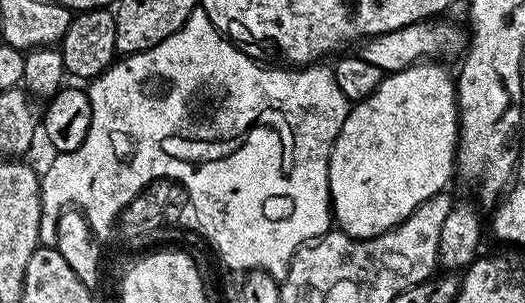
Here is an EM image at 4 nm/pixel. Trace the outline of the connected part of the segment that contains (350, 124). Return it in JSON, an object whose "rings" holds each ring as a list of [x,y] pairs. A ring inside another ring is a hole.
{"rings":[[[421,62],[412,64],[406,70],[393,72],[385,75],[384,80],[366,99],[351,105],[346,122],[342,122],[342,130],[338,138],[332,143],[332,153],[328,155],[328,189],[332,195],[332,215],[339,231],[347,236],[353,236],[356,240],[369,240],[375,236],[389,232],[391,228],[396,228],[401,222],[412,215],[412,211],[422,202],[426,202],[432,196],[441,195],[448,184],[448,179],[456,172],[456,150],[460,142],[460,107],[456,101],[456,81],[453,73],[448,73],[443,63]]]}

